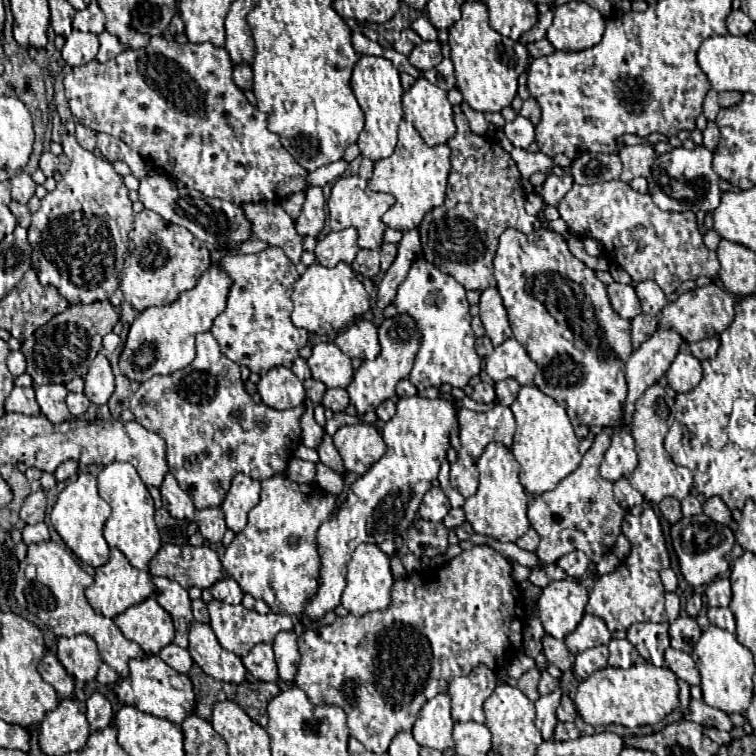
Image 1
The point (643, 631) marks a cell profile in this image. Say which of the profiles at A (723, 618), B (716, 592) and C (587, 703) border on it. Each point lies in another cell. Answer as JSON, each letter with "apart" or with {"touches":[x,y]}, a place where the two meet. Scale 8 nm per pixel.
{"A":"apart","B":"apart","C":{"touches":[649,661]}}

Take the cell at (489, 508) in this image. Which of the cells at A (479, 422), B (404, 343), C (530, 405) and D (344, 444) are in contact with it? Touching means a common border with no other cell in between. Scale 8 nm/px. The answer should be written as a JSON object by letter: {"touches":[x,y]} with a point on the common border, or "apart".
{"A":{"touches":[478,466]},"B":"apart","C":{"touches":[519,473]},"D":"apart"}

